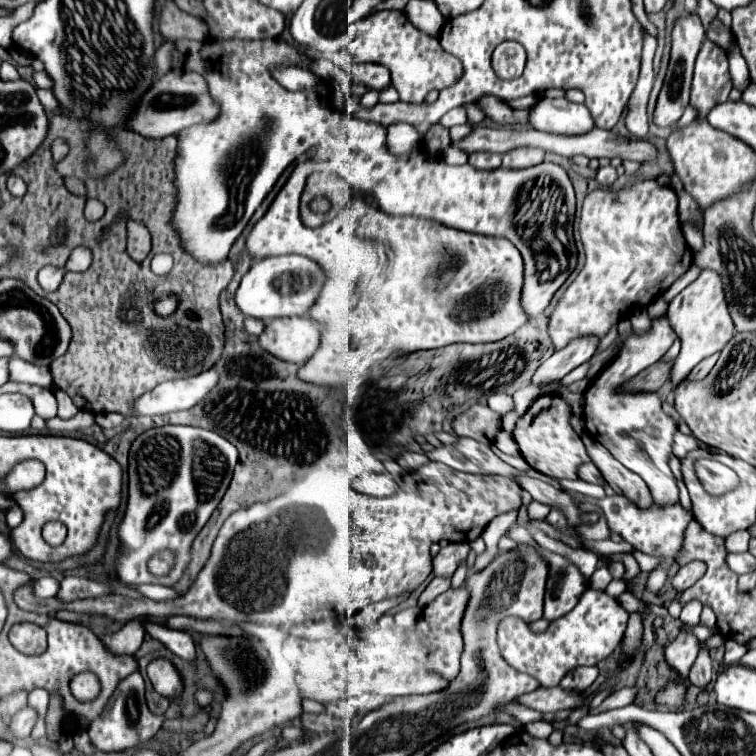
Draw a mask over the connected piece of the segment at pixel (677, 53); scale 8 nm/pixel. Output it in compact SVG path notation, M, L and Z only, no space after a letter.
M682 15L672 31L672 55L670 55L670 65L666 71L666 79L664 79L664 87L660 91L658 97L658 105L654 111L654 123L658 127L674 127L678 123L678 119L682 117L684 109L690 103L690 87L692 87L692 73L694 73L694 61L696 55L704 43L706 35L704 35L704 27L698 15Z

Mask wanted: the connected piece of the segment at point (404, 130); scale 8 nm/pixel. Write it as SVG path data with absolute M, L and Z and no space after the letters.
M394 123L388 127L388 147L394 155L406 155L418 149L422 137L408 123Z

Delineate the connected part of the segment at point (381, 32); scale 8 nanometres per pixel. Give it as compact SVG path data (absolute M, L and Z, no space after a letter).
M376 11L366 23L358 21L358 37L346 49L348 55L356 57L354 63L380 63L388 67L392 85L400 93L400 99L408 103L422 103L432 89L446 89L463 74L460 60L442 51L436 37L418 31L402 11Z

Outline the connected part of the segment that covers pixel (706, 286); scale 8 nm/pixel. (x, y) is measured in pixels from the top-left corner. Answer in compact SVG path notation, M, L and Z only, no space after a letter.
M704 269L694 283L690 283L684 291L680 291L670 301L666 317L672 325L672 329L676 331L676 335L680 337L680 341L682 341L682 351L676 357L672 371L670 371L673 387L682 383L688 377L688 373L702 359L706 359L714 353L720 353L724 349L724 345L730 341L730 337L734 337L734 323L732 323L730 313L728 313L722 281L716 275L716 271L710 271L710 269Z

